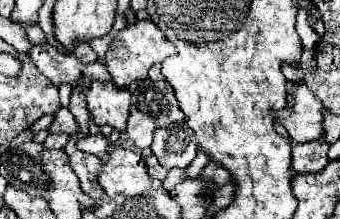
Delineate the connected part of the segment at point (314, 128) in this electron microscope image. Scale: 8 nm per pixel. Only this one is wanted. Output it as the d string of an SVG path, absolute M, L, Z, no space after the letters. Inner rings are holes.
M293 84L291 96L295 106L285 106L283 110L277 110L275 122L283 124L291 136L293 142L311 142L321 138L323 134L323 106L315 98L315 94L305 84Z

